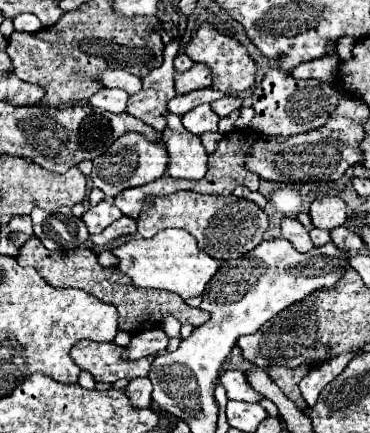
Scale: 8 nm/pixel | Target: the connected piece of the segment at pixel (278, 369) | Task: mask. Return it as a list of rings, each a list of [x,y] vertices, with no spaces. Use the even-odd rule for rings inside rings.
[[[270,366],[268,368],[270,378],[280,386],[280,390],[298,406],[306,406],[300,390],[298,390],[298,382],[304,378],[304,374],[308,374],[308,366],[300,366],[300,368],[284,368],[284,366]]]

